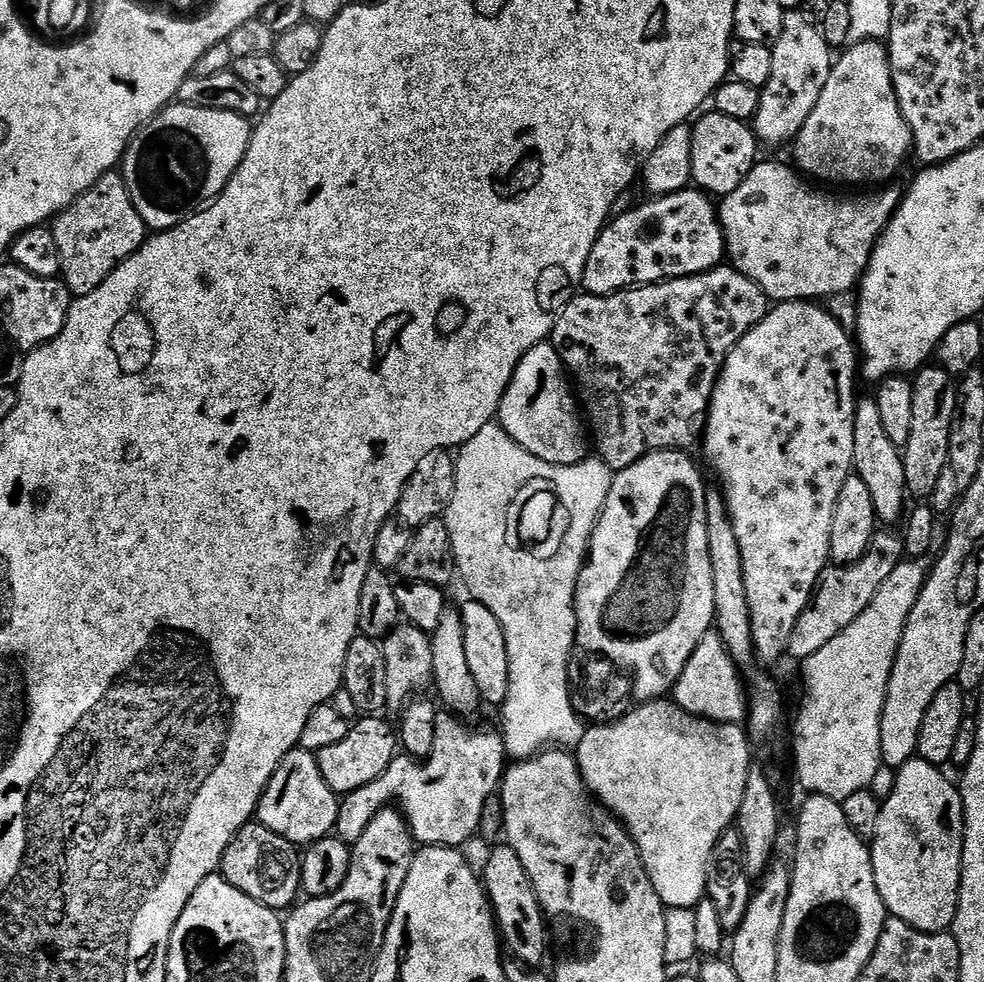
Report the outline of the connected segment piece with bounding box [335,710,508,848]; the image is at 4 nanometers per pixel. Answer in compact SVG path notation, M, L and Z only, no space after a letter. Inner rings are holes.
M439 711L435 720L434 749L425 761L417 762L407 754L398 754L374 782L341 799L335 831L343 842L356 843L381 809L396 803L417 843L437 847L464 846L462 844L479 828L486 802L499 791L508 768L508 755L501 733L474 732L458 719L451 711Z

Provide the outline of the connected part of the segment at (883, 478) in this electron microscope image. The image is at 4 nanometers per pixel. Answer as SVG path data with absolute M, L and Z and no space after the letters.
M857 399L854 414L854 458L852 459L854 475L866 482L870 495L874 498L876 519L881 525L896 526L905 519L904 500L909 499L906 486L906 466L901 449L890 442L886 429L882 426L882 417L878 414L875 399Z

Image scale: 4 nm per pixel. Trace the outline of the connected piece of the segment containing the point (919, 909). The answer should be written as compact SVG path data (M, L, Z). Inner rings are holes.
M919 758L907 760L903 768L895 773L896 781L892 784L892 793L880 805L878 814L878 826L875 836L871 837L870 847L872 850L872 865L874 866L874 878L878 890L884 899L884 906L895 919L906 922L923 932L947 932L951 929L956 917L956 907L960 897L960 867L962 866L962 850L964 849L964 803L960 797L960 789L955 783L951 784L943 776L941 769L935 764Z

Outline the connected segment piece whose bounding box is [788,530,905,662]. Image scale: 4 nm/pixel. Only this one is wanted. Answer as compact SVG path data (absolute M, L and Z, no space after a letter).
M877 531L870 542L868 553L858 562L825 568L812 591L812 602L798 618L798 626L794 626L794 634L788 643L788 652L796 662L810 658L810 654L818 654L818 650L822 650L826 642L838 638L838 634L842 634L842 630L846 630L846 626L850 626L850 622L854 622L854 618L858 618L858 614L862 614L862 610L870 606L874 594L878 594L878 586L882 586L882 582L890 578L894 566L905 559L904 541L897 533L895 536L892 532L895 531Z

